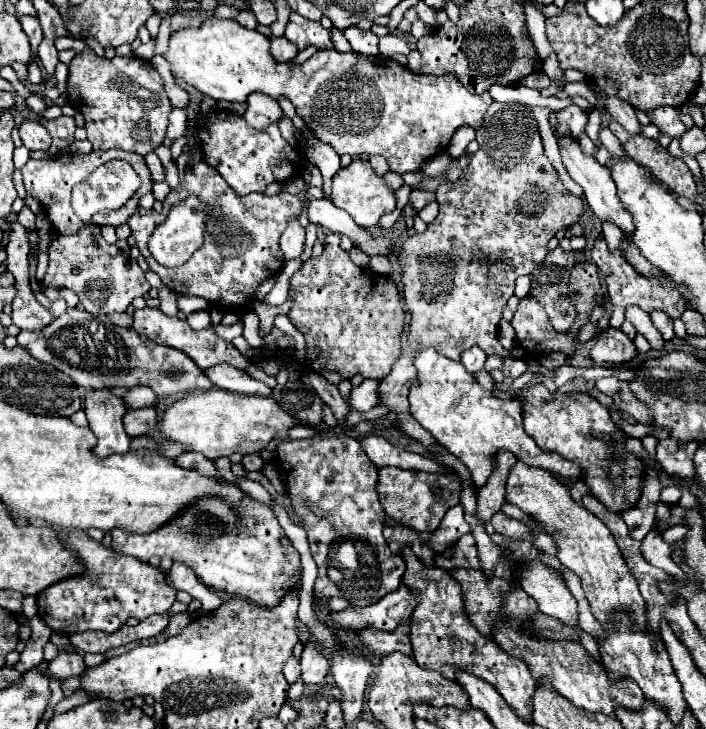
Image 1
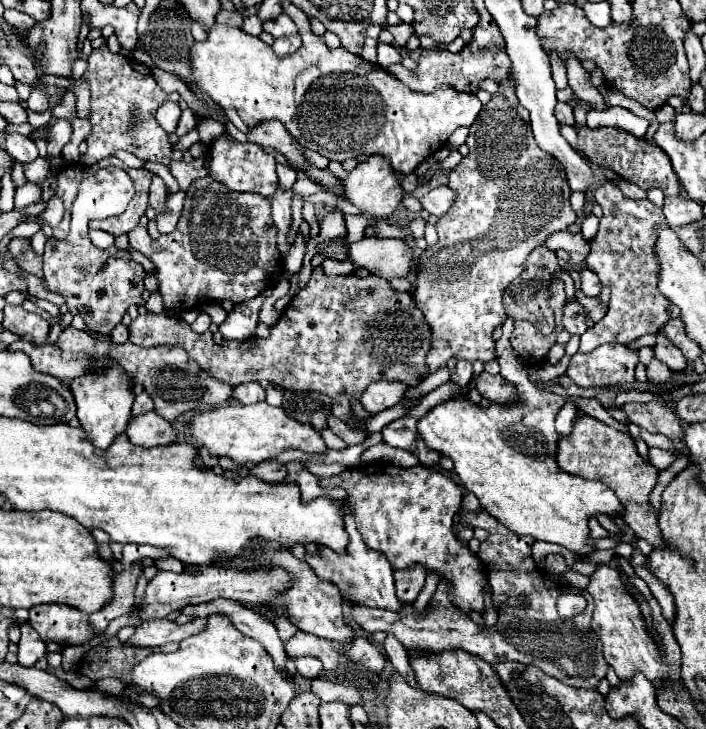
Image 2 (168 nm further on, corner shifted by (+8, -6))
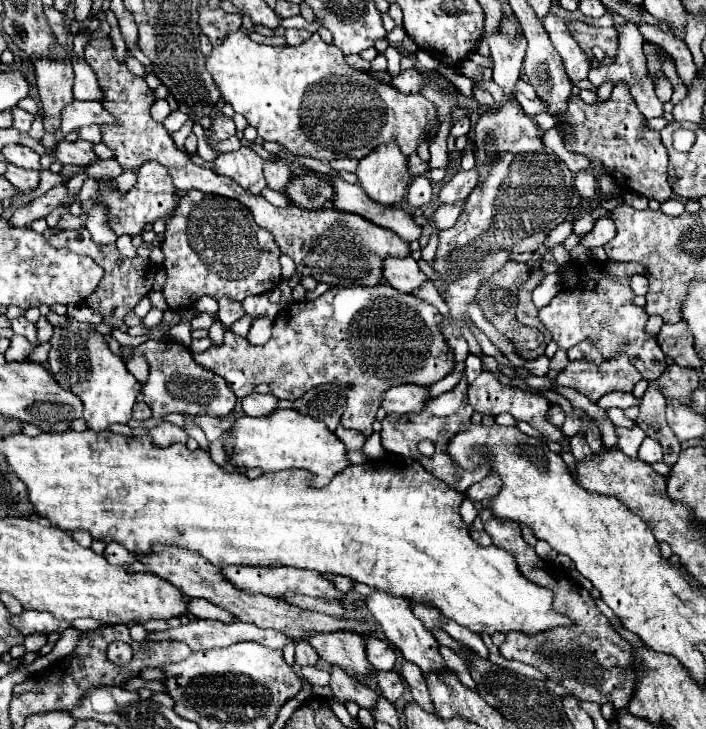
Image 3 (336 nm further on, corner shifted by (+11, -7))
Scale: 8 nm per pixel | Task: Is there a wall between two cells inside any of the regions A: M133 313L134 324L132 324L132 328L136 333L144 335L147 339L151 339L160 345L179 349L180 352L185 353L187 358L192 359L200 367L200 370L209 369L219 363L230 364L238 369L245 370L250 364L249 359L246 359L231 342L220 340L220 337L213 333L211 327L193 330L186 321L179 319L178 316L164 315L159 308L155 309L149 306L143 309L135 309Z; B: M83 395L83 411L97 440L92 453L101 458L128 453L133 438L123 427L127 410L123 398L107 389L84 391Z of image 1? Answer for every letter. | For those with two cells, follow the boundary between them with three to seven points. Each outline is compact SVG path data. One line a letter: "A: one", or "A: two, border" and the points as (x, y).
A: one
B: one

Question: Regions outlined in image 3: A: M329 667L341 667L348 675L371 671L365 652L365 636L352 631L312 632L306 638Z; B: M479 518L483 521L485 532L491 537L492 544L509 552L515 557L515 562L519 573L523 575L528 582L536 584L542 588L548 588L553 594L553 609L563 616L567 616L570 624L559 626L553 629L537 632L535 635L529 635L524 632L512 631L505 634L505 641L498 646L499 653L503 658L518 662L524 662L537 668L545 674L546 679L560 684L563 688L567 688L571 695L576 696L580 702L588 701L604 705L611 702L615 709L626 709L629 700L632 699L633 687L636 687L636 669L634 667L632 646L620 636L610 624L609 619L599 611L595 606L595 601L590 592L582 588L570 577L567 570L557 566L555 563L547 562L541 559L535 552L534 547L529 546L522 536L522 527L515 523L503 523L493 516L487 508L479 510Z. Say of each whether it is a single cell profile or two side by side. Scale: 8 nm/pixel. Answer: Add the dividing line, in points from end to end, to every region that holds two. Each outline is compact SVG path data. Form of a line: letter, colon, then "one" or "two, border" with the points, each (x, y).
A: one
B: one

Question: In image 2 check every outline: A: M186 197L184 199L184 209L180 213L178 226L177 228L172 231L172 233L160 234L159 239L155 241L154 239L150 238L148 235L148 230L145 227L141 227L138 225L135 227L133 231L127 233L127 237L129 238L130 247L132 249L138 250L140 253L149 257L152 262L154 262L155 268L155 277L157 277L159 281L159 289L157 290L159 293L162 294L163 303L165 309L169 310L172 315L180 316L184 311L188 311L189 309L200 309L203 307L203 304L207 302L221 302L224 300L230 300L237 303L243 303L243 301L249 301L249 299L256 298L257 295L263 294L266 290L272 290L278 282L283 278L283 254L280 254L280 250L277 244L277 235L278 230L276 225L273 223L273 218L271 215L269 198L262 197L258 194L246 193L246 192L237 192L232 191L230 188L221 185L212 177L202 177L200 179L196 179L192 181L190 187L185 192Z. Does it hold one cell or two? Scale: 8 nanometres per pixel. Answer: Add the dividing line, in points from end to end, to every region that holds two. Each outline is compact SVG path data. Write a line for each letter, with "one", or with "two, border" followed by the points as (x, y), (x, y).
A: one

